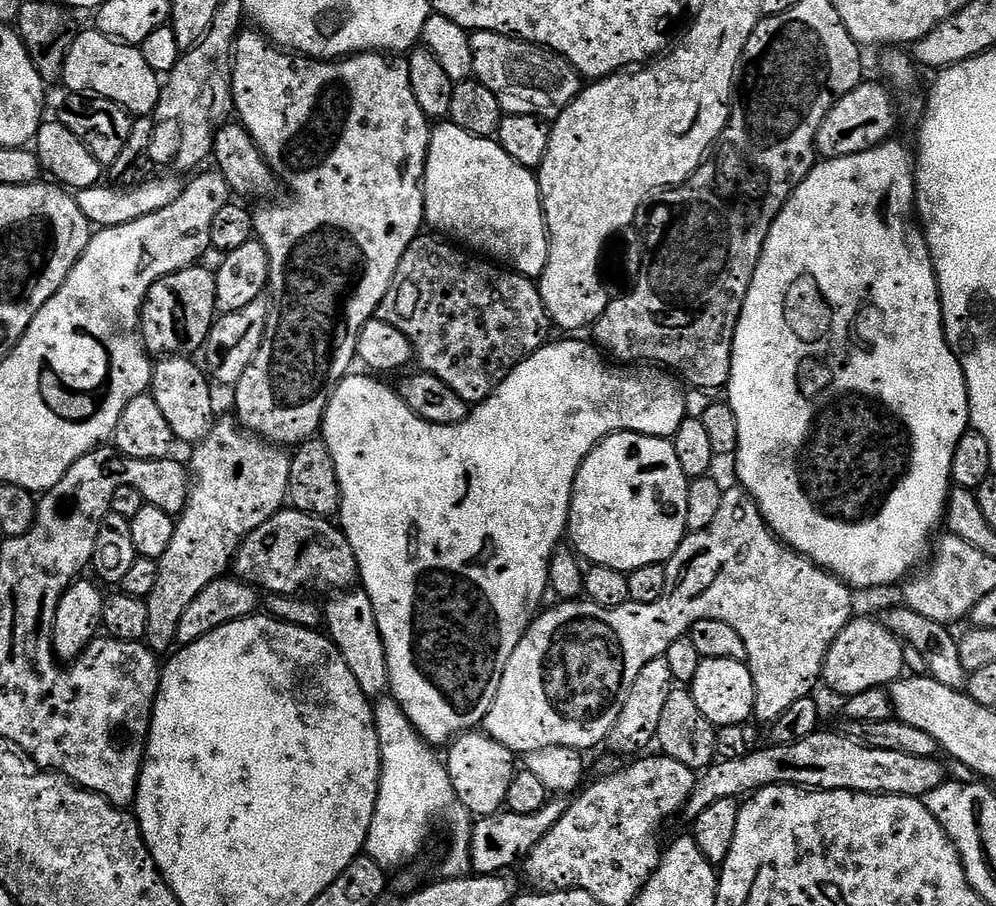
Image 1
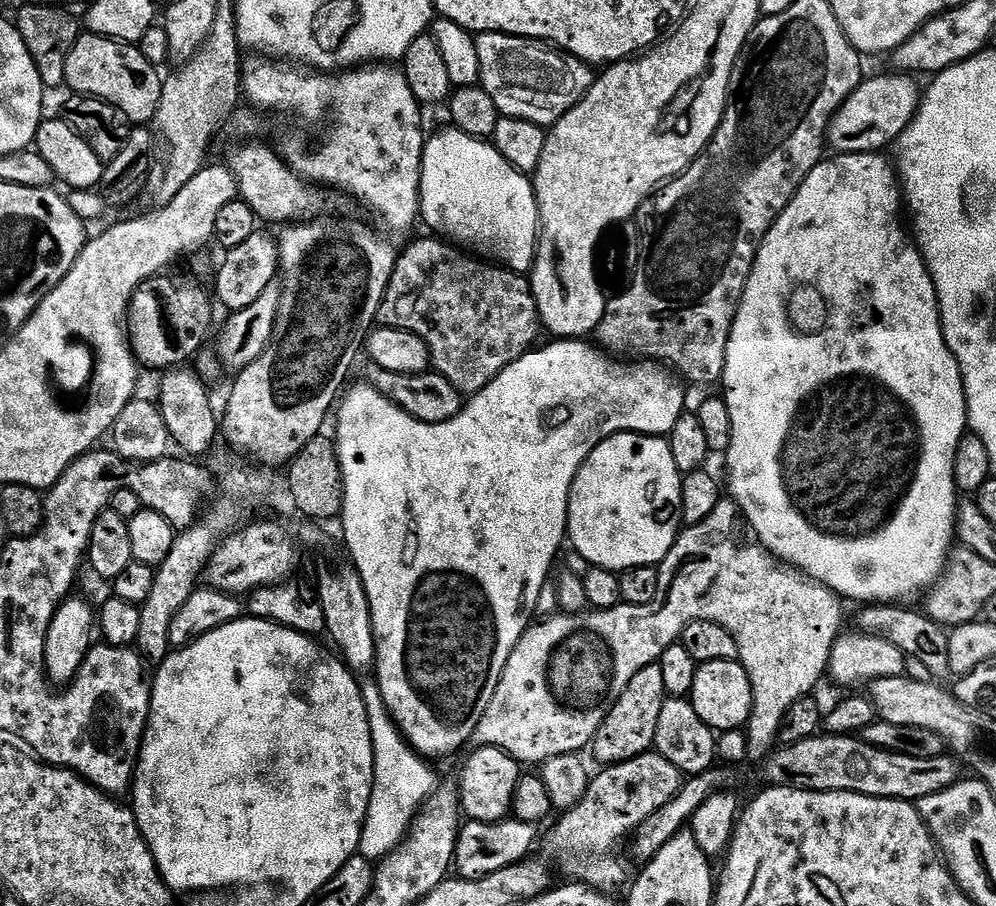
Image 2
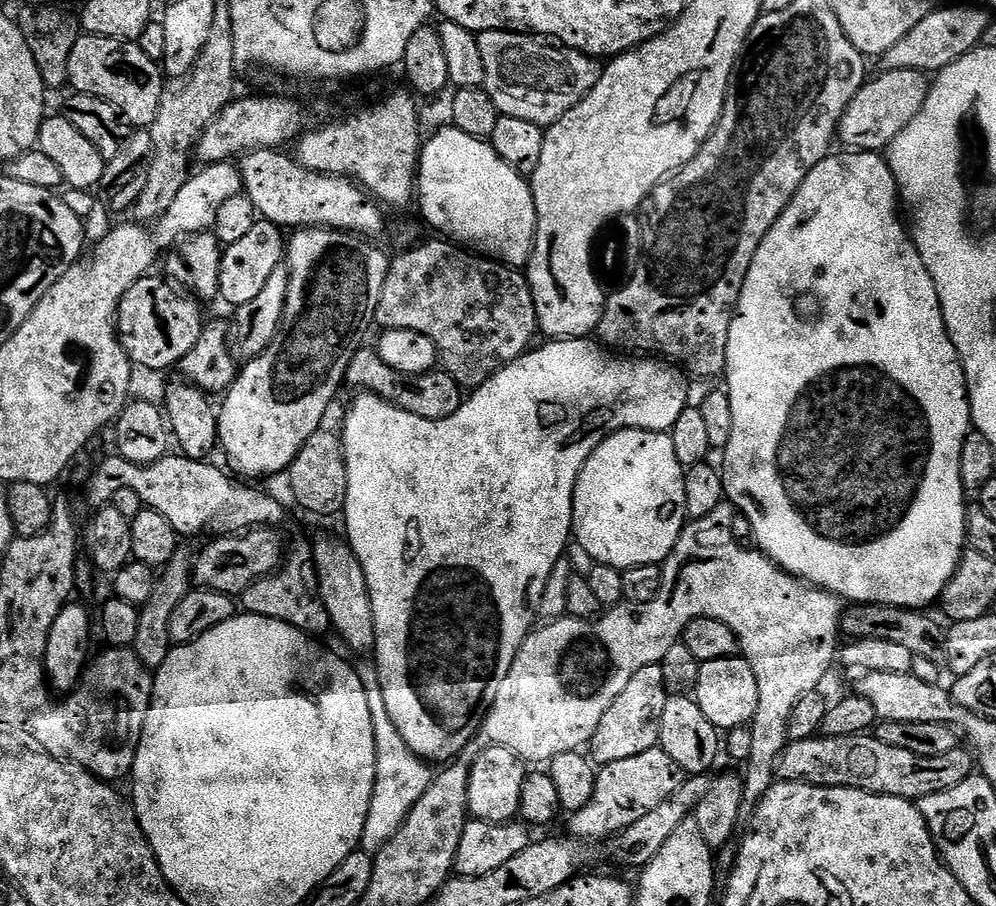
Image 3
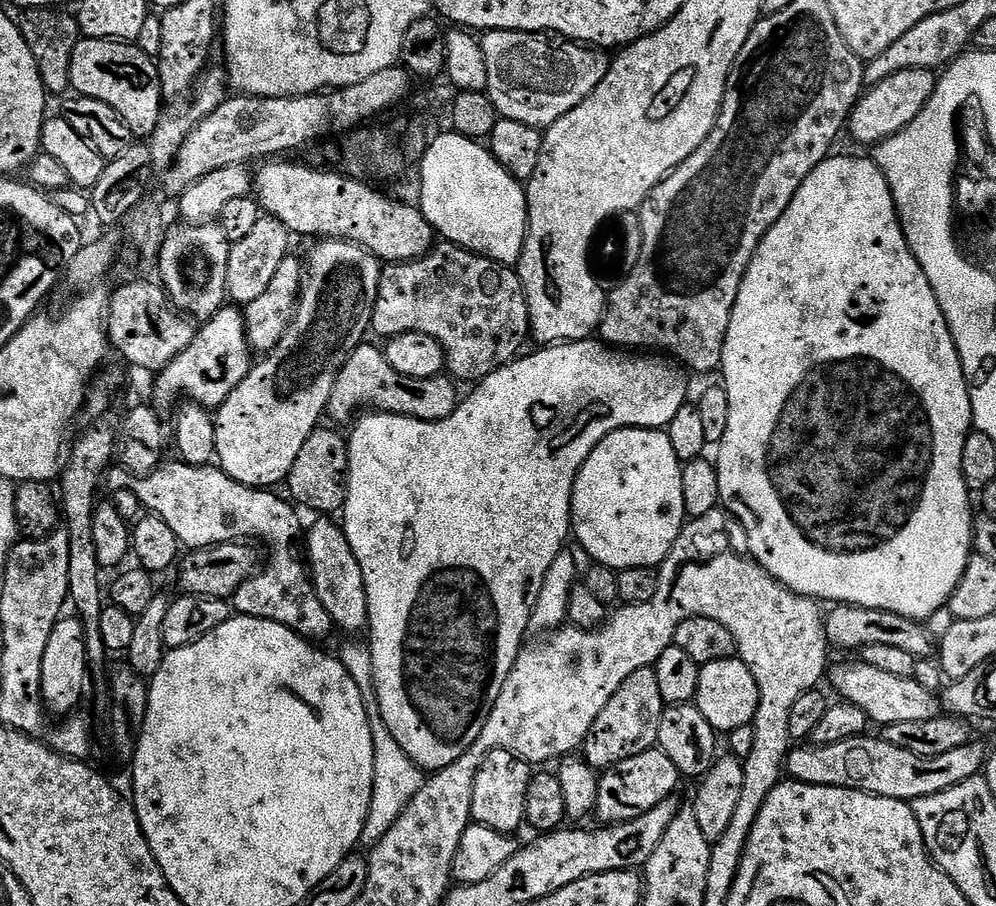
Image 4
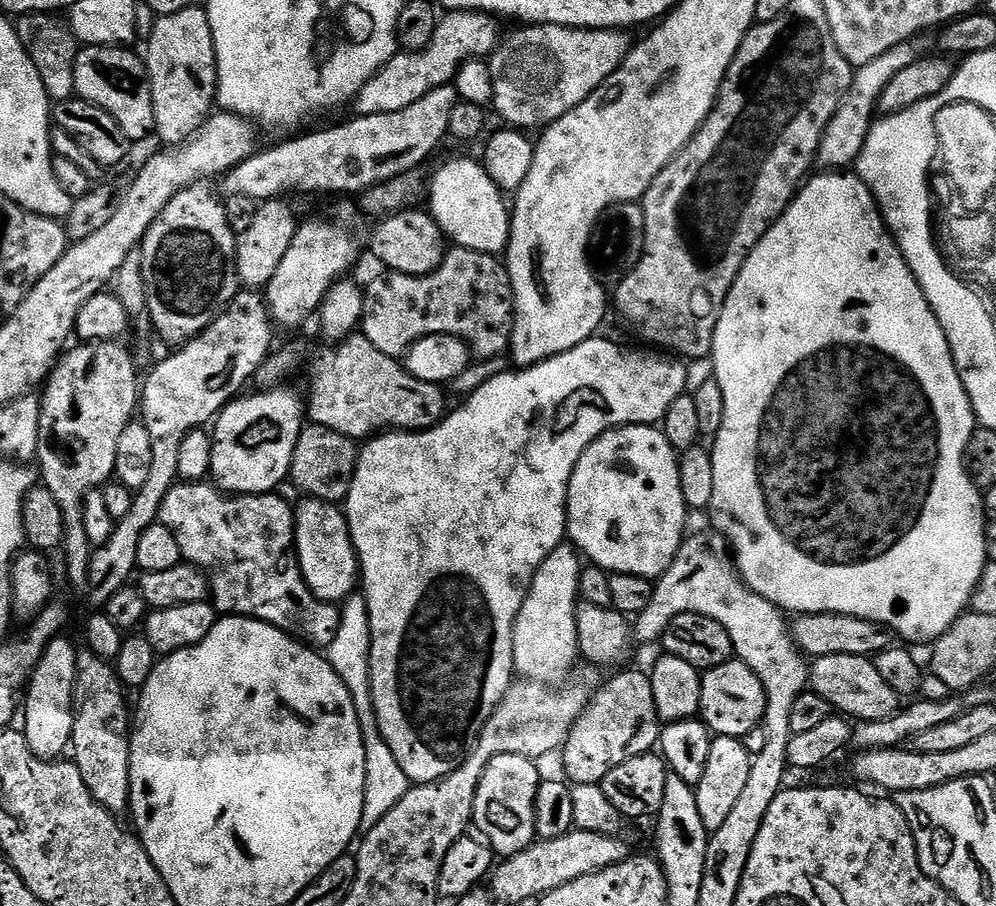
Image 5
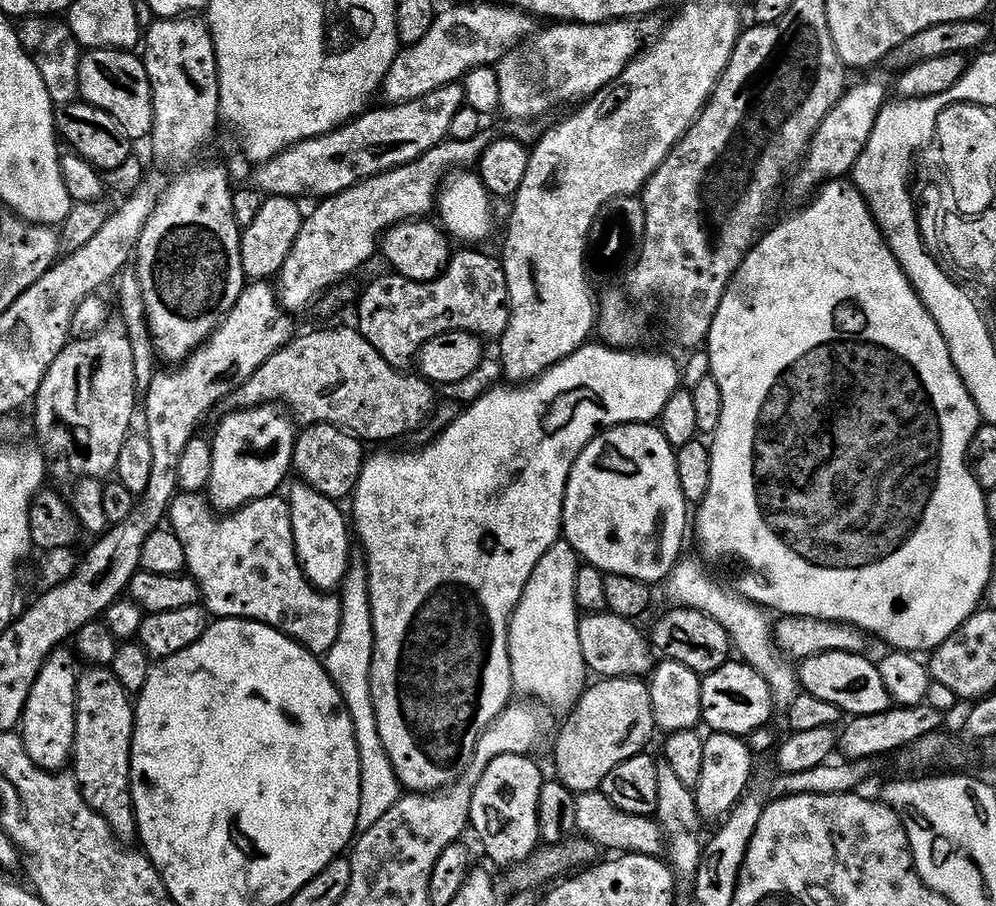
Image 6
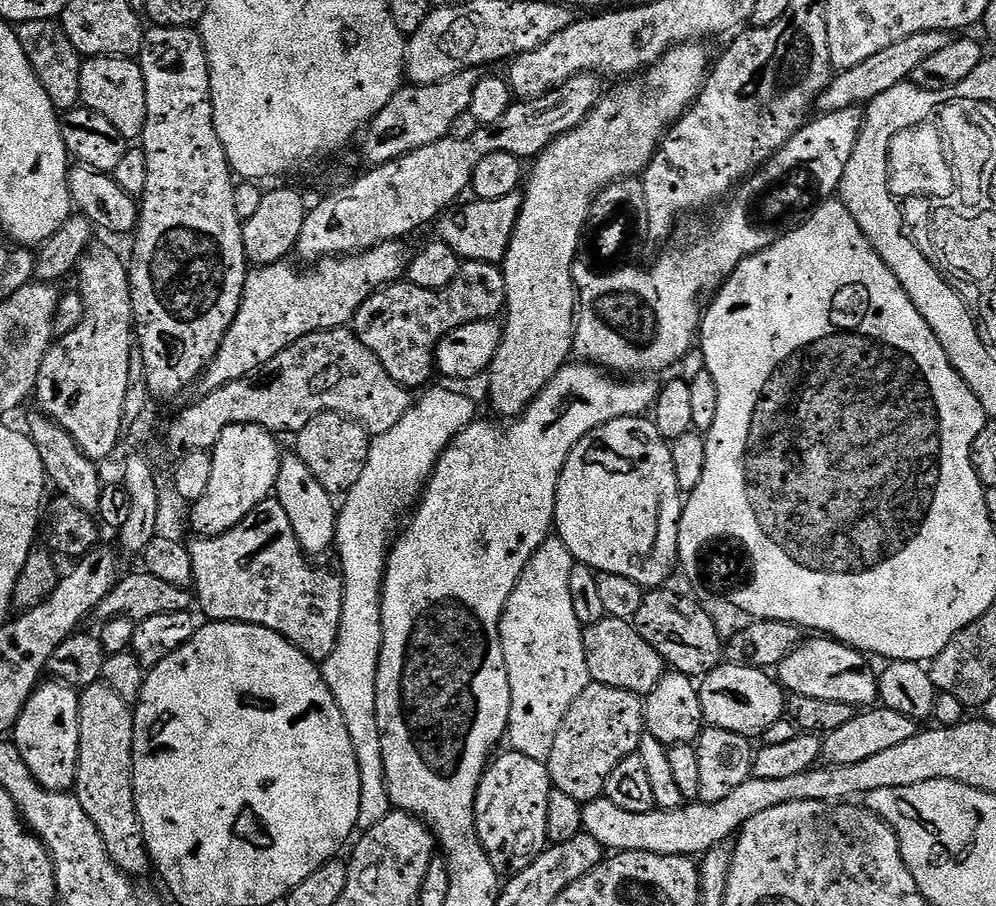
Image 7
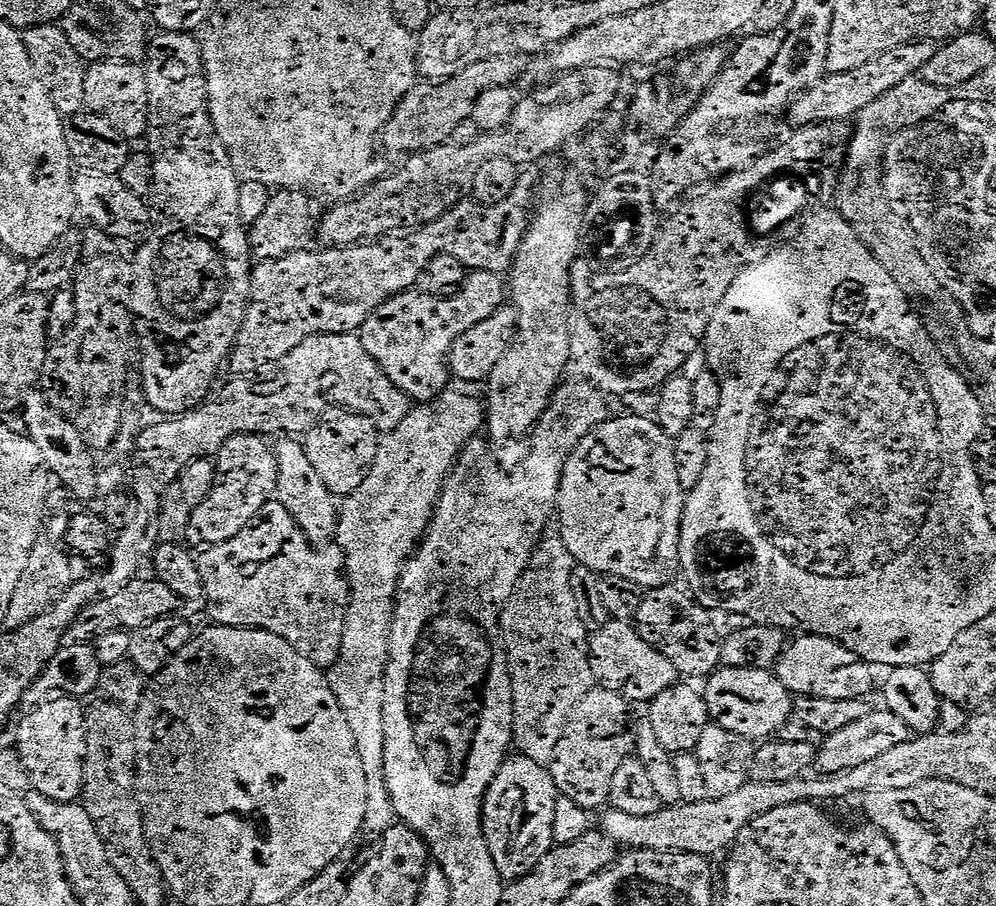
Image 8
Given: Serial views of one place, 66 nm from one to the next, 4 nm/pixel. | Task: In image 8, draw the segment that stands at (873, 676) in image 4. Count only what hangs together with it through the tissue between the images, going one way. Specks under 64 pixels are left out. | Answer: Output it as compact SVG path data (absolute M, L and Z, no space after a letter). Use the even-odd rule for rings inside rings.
M800 634L796 641L789 643L774 669L776 677L786 686L793 697L813 696L837 700L838 698L864 698L872 688L873 669L859 656L829 636Z

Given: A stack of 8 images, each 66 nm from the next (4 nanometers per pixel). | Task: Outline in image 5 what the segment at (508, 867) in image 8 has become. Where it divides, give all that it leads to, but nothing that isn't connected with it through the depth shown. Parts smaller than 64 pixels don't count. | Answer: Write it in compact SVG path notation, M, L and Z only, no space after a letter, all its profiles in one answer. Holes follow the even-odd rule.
M498 754L486 766L474 798L472 818L475 827L480 827L479 835L501 857L518 854L537 839L534 826L534 798L542 779L537 761L528 760L518 754Z

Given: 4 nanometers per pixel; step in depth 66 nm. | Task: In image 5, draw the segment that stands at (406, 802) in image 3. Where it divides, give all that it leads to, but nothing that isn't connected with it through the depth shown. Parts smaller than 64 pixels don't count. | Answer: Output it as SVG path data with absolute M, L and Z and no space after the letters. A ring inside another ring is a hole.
M345 611L340 618L338 638L332 644L327 645L326 655L329 662L334 666L334 670L342 678L342 682L346 682L346 686L354 698L354 706L358 714L358 722L362 730L364 745L366 746L366 790L364 791L362 822L360 823L361 833L374 830L374 826L378 826L378 822L382 822L382 818L386 818L386 814L390 814L390 810L394 810L394 806L398 806L398 802L402 802L402 798L406 795L410 787L408 775L402 770L402 766L398 766L398 758L394 758L394 750L390 750L390 746L386 746L386 742L382 738L380 727L378 726L378 718L372 720L372 715L376 711L374 710L374 702L372 701L372 675L370 674L371 649L372 631L368 629L367 619L360 618L360 620L356 620L354 613Z

